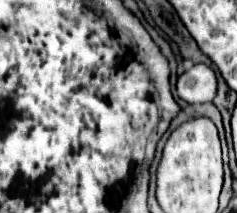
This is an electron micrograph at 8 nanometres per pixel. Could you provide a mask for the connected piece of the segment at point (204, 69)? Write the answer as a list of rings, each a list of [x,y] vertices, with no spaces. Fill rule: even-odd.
[[[196,64],[178,78],[176,90],[188,104],[212,102],[216,96],[216,74],[210,66]]]

